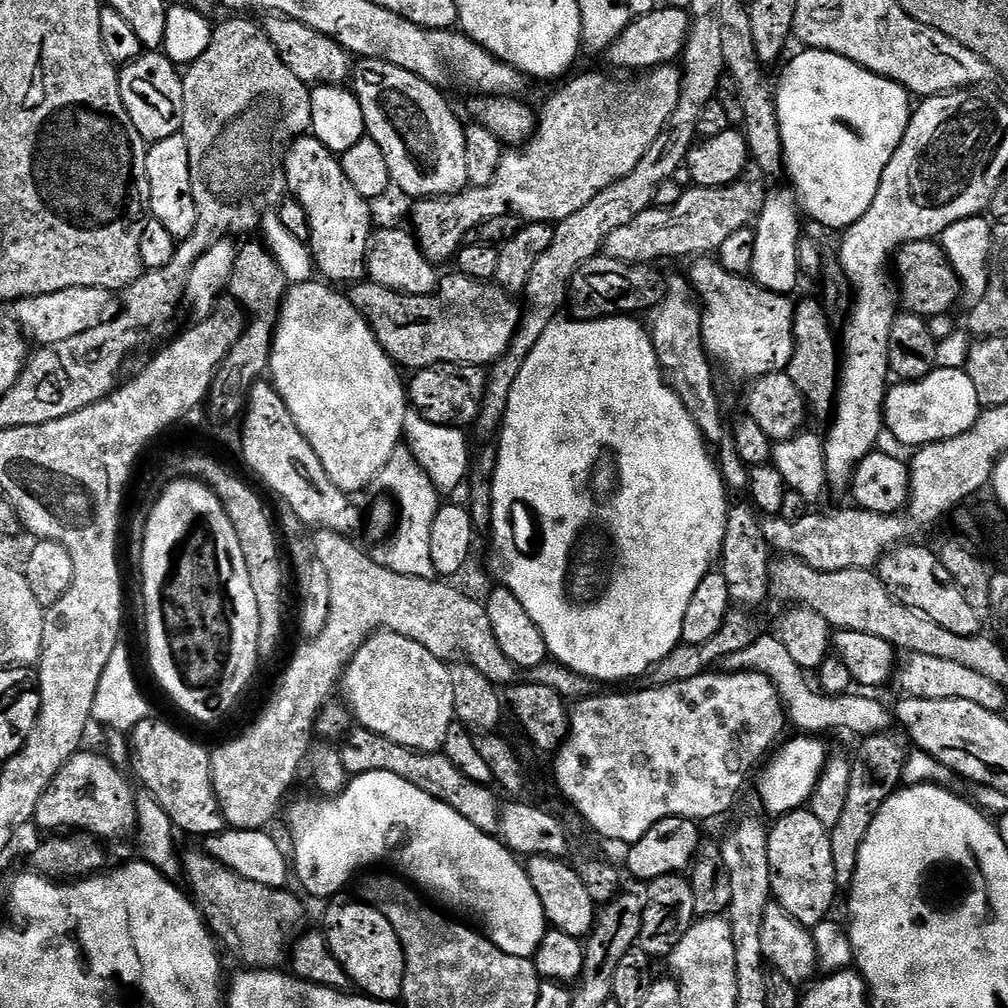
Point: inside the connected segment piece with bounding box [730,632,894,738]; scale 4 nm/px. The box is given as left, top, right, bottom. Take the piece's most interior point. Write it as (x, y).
(811, 711)

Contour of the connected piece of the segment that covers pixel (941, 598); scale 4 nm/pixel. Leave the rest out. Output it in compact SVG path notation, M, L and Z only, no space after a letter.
M905 542L890 552L886 552L880 559L878 575L886 590L898 598L906 606L914 610L922 610L922 614L930 614L938 626L951 630L954 634L966 634L967 636L979 636L982 632L982 621L978 614L962 598L962 590L950 578L946 566L936 557L935 551L930 547L923 548L920 542Z

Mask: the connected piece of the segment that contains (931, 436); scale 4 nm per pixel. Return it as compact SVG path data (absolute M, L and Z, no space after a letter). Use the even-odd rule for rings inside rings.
M935 367L927 377L911 382L896 382L888 389L884 397L884 423L887 431L900 444L923 446L933 444L939 440L949 440L970 430L979 418L982 406L978 402L978 390L974 390L974 382L970 382L964 368L937 368Z

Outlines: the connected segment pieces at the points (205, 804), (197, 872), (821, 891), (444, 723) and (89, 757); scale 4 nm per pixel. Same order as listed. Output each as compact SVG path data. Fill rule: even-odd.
M149 718L138 722L138 726L130 733L131 759L130 768L136 771L135 779L139 781L143 788L161 804L162 810L169 815L174 829L181 833L189 832L192 836L207 838L216 836L219 832L225 831L226 821L220 803L212 790L212 758L209 749L203 748L200 744L195 744L188 736L183 736L172 724L167 724L164 720Z
M206 850L200 852L184 852L183 879L188 880L192 887L191 899L200 910L208 931L221 945L224 944L241 960L243 967L248 970L276 970L280 964L289 959L290 949L297 936L300 935L304 924L304 904L292 893L292 890L262 886L262 882L250 882L250 878L242 878L234 870L230 870L222 862L218 862Z
M810 810L787 812L771 825L770 882L772 898L804 928L817 928L829 919L838 889L834 878L834 857L830 855L829 829Z
M378 632L360 647L343 674L342 688L348 691L347 703L359 727L382 734L382 738L390 738L390 742L398 742L398 746L413 748L415 752L441 751L448 728L456 720L448 664L434 658L426 646L418 646L418 642L410 642L410 638L402 638L397 632Z
M87 750L75 752L70 758L70 762L66 762L66 766L62 766L62 770L58 770L54 782L50 782L50 786L46 786L46 794L42 794L42 798L38 798L34 817L35 827L45 828L48 834L56 834L61 830L79 830L81 833L91 834L96 838L105 836L108 840L114 839L115 836L124 836L128 831L131 833L137 827L135 810L137 789L134 787L133 781L131 779L128 781L122 773L124 773L122 768L109 760L107 755L100 753L99 756L98 753L87 752Z

